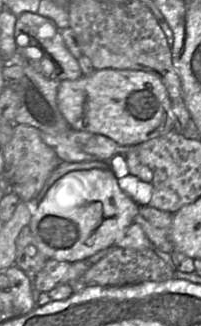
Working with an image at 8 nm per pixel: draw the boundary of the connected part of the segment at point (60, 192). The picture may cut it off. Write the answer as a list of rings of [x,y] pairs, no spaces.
[[[109,169],[75,171],[60,178],[33,210],[29,227],[34,245],[49,259],[75,262],[86,259],[115,243],[141,206],[118,185]]]

